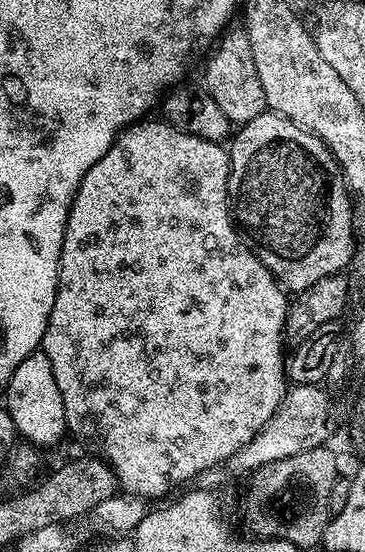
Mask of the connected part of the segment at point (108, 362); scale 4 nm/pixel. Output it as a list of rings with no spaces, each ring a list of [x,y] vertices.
[[[143,120],[135,122],[132,126],[127,126],[112,144],[112,148],[108,148],[108,152],[104,152],[104,156],[100,160],[96,160],[96,164],[92,164],[92,168],[88,168],[88,172],[76,192],[74,203],[68,212],[68,220],[66,221],[64,244],[62,245],[60,268],[58,269],[56,300],[52,304],[52,312],[50,313],[50,319],[46,325],[46,331],[42,337],[42,345],[40,347],[41,353],[46,354],[52,364],[52,376],[56,380],[56,388],[60,388],[60,396],[64,400],[67,431],[71,435],[75,434],[80,441],[87,442],[90,446],[98,445],[99,451],[97,450],[97,453],[102,461],[113,470],[114,475],[118,477],[119,487],[127,495],[133,495],[135,498],[143,500],[162,498],[173,486],[178,486],[181,482],[186,482],[189,478],[194,478],[197,474],[202,474],[205,470],[212,469],[213,466],[220,465],[221,467],[223,464],[226,464],[234,453],[238,452],[240,448],[244,448],[268,424],[268,420],[280,408],[288,389],[288,362],[284,354],[282,358],[282,346],[284,347],[284,335],[286,333],[288,294],[280,283],[276,281],[274,275],[270,273],[270,269],[254,255],[253,249],[244,241],[243,235],[240,233],[239,227],[232,217],[232,207],[230,204],[230,156],[227,147],[223,143],[200,140],[200,136],[192,136],[188,132],[177,130],[177,128],[171,126],[165,120],[159,120],[159,122],[150,121]]]

